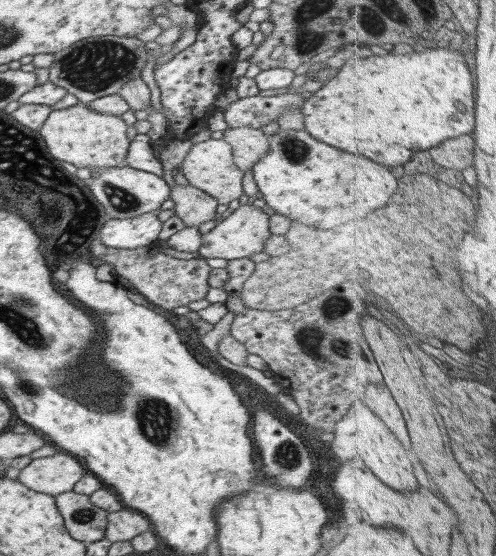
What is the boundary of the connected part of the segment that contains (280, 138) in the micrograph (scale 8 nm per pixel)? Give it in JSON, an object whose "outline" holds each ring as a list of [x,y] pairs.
{"outline":[[[279,128],[268,138],[270,150],[253,166],[253,178],[260,192],[264,194],[264,202],[273,208],[276,214],[281,214],[294,222],[324,228],[324,226],[336,226],[336,220],[338,220],[338,226],[354,218],[362,220],[370,216],[374,210],[386,206],[400,188],[398,178],[384,164],[378,164],[362,154],[360,156],[344,154],[342,150],[316,142],[305,128],[302,131],[292,131],[292,129],[284,131]]]}

